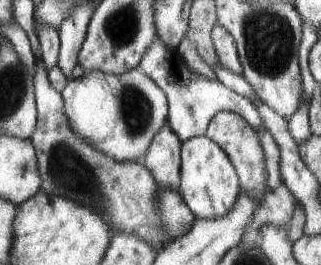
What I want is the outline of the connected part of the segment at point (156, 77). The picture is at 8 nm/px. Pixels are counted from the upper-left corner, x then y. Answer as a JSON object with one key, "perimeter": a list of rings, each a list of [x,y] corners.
{"perimeter":[[[155,35],[151,46],[143,53],[139,68],[149,78],[152,78],[157,86],[161,87],[168,98],[168,125],[182,143],[190,138],[205,135],[213,115],[221,111],[231,111],[238,114],[247,120],[256,132],[261,128],[265,129],[260,112],[248,98],[233,92],[219,81],[209,80],[191,70],[182,55],[179,55],[176,50],[171,53],[170,48],[159,35]]]}

